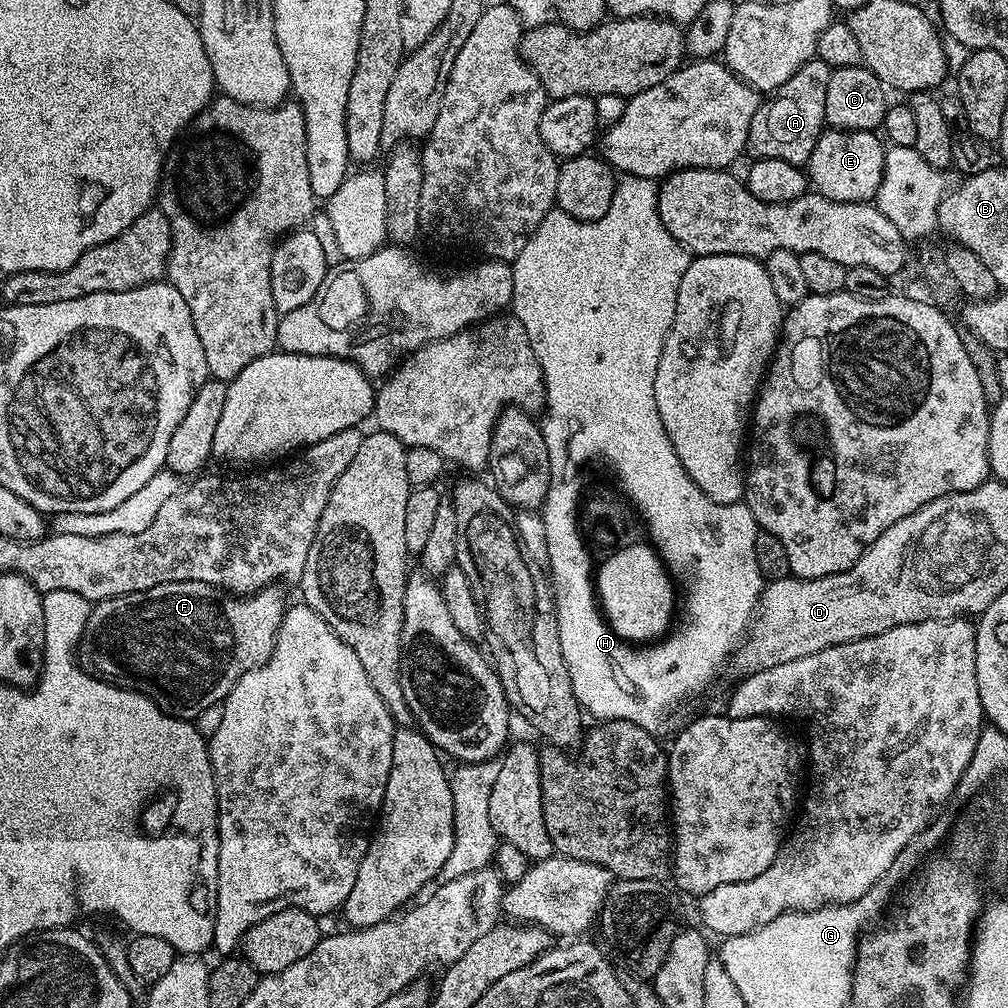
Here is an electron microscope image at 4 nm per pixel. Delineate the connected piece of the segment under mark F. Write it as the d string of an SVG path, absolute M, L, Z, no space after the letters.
M179 580L99 601L80 639L80 666L107 684L117 684L120 688L131 688L133 692L149 696L167 716L195 721L206 706L226 699L242 674L262 666L270 658L286 611L284 592L280 588L283 587L269 586L261 592L240 595L206 582Z

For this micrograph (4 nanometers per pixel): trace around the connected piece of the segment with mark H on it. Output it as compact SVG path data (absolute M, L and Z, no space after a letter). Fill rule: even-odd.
M625 175L625 176L624 176L624 177L623 177L623 179L621 179L621 180L620 180L620 181L619 181L619 183L617 183L617 186L616 186L616 189L615 189L615 190L614 190L614 202L610 202L610 210L606 210L606 214L602 214L602 218L598 218L598 219L597 219L597 220L579 220L579 219L578 219L578 218L574 218L574 217L573 217L573 216L571 216L571 215L570 215L570 214L566 214L566 213L565 213L565 212L562 212L562 211L559 211L559 210L553 210L553 211L550 211L550 212L548 212L548 213L546 213L546 214L545 214L545 216L544 216L544 217L543 217L543 218L542 218L542 222L538 222L538 226L537 226L537 227L536 227L536 229L534 229L534 231L533 231L533 232L532 232L532 234L531 234L531 236L529 236L529 238L528 238L528 241L527 241L527 242L526 242L526 246L522 246L522 250L521 250L521 251L520 251L520 253L519 253L519 254L518 254L518 255L517 255L517 256L516 256L516 258L515 258L515 260L513 260L513 261L511 261L511 266L512 266L512 277L513 277L513 278L514 278L514 294L513 294L513 295L512 295L512 303L511 303L511 305L510 305L510 312L511 312L511 315L513 315L513 316L516 316L516 317L517 317L517 318L518 318L518 322L522 322L522 326L523 326L523 327L524 327L524 329L525 329L525 330L526 330L526 338L527 338L527 339L528 339L528 341L529 341L529 342L530 342L530 346L531 346L531 347L532 347L532 353L533 353L533 354L534 354L534 356L535 356L535 358L536 358L536 361L537 361L537 362L538 362L538 366L539 366L539 367L540 367L540 369L541 369L541 370L542 370L542 374L543 374L543 375L544 375L544 402L545 402L545 405L546 405L546 407L545 407L545 408L544 408L544 409L543 409L543 412L542 412L542 417L543 417L543 416L544 416L544 420L543 420L543 419L541 419L541 420L540 420L540 421L539 421L539 426L540 426L540 429L541 429L541 430L542 430L542 434L543 434L543 435L544 435L544 441L545 441L545 442L546 442L546 450L547 450L547 451L548 451L548 453L549 453L549 454L550 454L550 490L549 490L549 491L548 491L548 493L547 493L547 494L546 494L546 498L545 498L545 499L544 499L544 503L543 503L543 505L542 505L542 515L543 515L543 517L544 517L544 525L545 525L545 526L546 526L546 540L547 540L547 542L548 542L548 559L547 559L547 561L546 561L546 567L548 567L548 568L549 568L549 570L548 570L548 569L547 569L547 571L548 571L548 572L549 572L549 573L550 573L550 587L551 587L551 589L552 589L552 594L553 594L553 597L554 597L554 600L555 600L555 605L556 605L556 621L557 621L557 622L558 622L558 634L559 634L559 635L560 635L560 645L561 645L561 646L562 646L562 658L566 658L566 666L567 666L567 667L568 667L568 669L569 669L569 670L570 670L570 682L571 682L571 683L572 683L572 685L573 685L573 686L574 686L574 694L575 694L575 695L576 695L576 697L577 697L577 698L578 698L578 702L579 702L579 703L580 703L580 706L581 706L581 709L583 709L583 711L584 711L584 712L585 712L585 713L587 713L587 715L588 715L588 716L589 716L589 717L592 717L592 716L597 716L597 717L596 717L596 718L595 718L595 719L596 719L596 720L597 720L597 721L600 721L600 722L603 722L603 721L608 721L608 720L625 720L625 721L626 721L626 722L632 722L632 723L634 723L634 724L637 724L637 725L638 725L638 726L640 726L640 727L644 727L644 728L645 728L645 729L646 729L646 730L647 730L647 731L648 731L648 732L650 732L650 733L655 733L655 732L656 732L656 731L657 731L657 729L656 729L656 727L658 727L658 726L659 726L659 724L660 724L660 723L662 723L662 722L663 722L663 720L664 720L664 715L666 715L666 714L667 714L667 712L668 712L668 711L670 711L670 710L671 710L671 708L672 708L672 707L674 707L674 706L675 706L675 704L676 704L676 703L678 703L678 702L679 702L679 700L684 700L684 699L686 699L686 698L687 698L687 696L696 696L696 695L698 695L698 694L699 694L699 692L700 692L700 691L702 691L702 690L703 690L703 688L708 688L708 687L710 687L710 686L711 686L711 684L712 684L712 679L714 679L714 678L715 678L715 676L716 676L716 675L718 675L718 674L719 674L719 672L720 672L720 667L722 667L722 666L723 666L723 664L724 664L724 663L726 663L726 662L727 662L727 660L728 660L728 663L729 663L729 660L730 660L730 657L731 657L731 656L732 656L732 655L733 655L733 653L735 653L735 651L736 651L736 649L737 649L737 647L738 647L738 645L739 645L739 643L740 643L740 641L741 641L741 640L743 640L743 639L744 639L744 637L745 637L745 635L746 635L746 633L747 633L747 631L748 631L748 629L749 629L749 627L750 627L750 625L751 625L751 623L752 623L752 621L753 621L753 619L754 619L754 617L755 617L755 615L756 615L756 613L757 613L757 611L758 611L758 605L759 605L759 602L760 602L760 593L761 593L761 592L763 592L763 591L764 591L764 585L765 585L765 583L766 583L766 581L765 581L765 578L764 578L764 576L763 576L763 574L761 574L761 573L760 573L760 571L759 571L759 570L758 570L758 562L757 562L757 561L756 561L756 559L755 559L755 558L754 558L754 542L755 542L755 541L756 541L756 534L757 534L757 531L758 531L758 525L757 525L757 523L756 523L756 519L755 519L755 518L754 518L754 514L750 514L750 510L749 510L749 509L748 509L748 506L747 506L747 504L745 504L745 503L743 503L743 502L741 502L741 503L739 503L739 504L719 504L719 503L718 503L718 502L714 502L714 501L713 501L713 500L711 500L711 499L710 499L710 498L706 498L706 494L702 494L702 490L698 490L698 486L697 486L697 485L696 485L696 483L695 483L695 482L693 482L693 480L692 480L692 479L691 479L691 478L689 478L689 477L688 477L688 475L687 475L687 474L686 474L686 470L685 470L685 469L684 469L684 467L683 467L683 466L682 466L682 462L678 462L678 454L674 454L674 446L673 446L673 445L672 445L672 443L671 443L671 442L670 442L670 438L669 438L669 437L668 437L668 435L667 435L667 434L666 434L666 430L665 430L665 429L664 429L664 427L663 427L663 426L662 426L662 418L658 418L658 406L657 406L657 405L656 405L656 403L655 403L655 402L654 402L654 374L658 374L658 358L662 358L662 346L663 346L663 345L664 345L664 343L665 343L665 342L666 342L666 338L667 338L667 337L668 337L668 331L669 331L669 330L670 330L670 326L671 326L671 325L672 325L672 319L673 319L673 318L674 318L674 310L675 310L675 309L676 309L676 303L677 303L677 302L678 302L678 282L682 282L682 274L686 274L686 270L687 270L687 269L688 269L688 261L689 261L689 259L690 259L690 253L689 253L689 251L688 251L688 249L687 249L687 248L684 248L684 247L683 247L683 246L682 246L682 245L680 245L680 244L679 244L679 242L677 242L677 240L675 240L675 238L673 238L673 237L672 237L672 236L671 236L671 234L669 234L669 233L668 233L668 231L667 231L667 230L666 230L666 226L665 226L665 225L664 225L664 223L662 223L662 221L661 221L661 220L660 220L660 211L659 211L659 210L658 210L658 198L659 198L659 197L660 197L660 194L659 194L659 191L658 191L658 184L657 184L657 181L656 181L656 180L648 180L648 179L647 179L647 178L645 178L645 177L644 177L644 176L629 176L629 175ZM588 487L592 487L592 488L600 488L600 487L604 487L604 488L621 488L621 490L622 490L622 491L624 491L624 492L592 492L592 493L591 493L591 495L590 495L590 493L588 493ZM588 504L600 504L600 508L596 508L596 512L592 512L592 516L591 516L591 517L590 517L590 518L586 518L586 510L587 510L587 509L588 509ZM636 516L637 516L637 518L638 518L638 519L640 519L640 524L641 524L641 526L642 526L642 527L644 527L644 528L645 528L645 530L646 530L646 531L648 531L648 532L664 532L664 540L665 540L665 544L664 544L664 560L663 560L663 558L662 558L662 557L660 557L660 556L659 556L659 554L658 554L658 553L656 553L656 548L655 548L655 546L654 546L654 545L652 545L652 544L651 544L651 542L650 542L650 541L648 541L648 540L647 540L647 538L646 538L646 537L644 537L644 532L643 532L643 530L642 530L642 529L640 529L640 524L639 524L639 522L638 522L638 521L636 521ZM591 535L592 535L592 536L593 536L593 538L594 538L594 539L596 539L596 540L616 540L616 544L604 544L604 545L602 545L602 546L601 546L601 548L600 548L600 561L598 561L598 562L597 562L597 564L596 564L596 568L595 568L595 566L594 566L594 565L592 565L592 563L594 563L594 562L595 562L595 560L596 560L596 556L595 556L595 554L594 554L594 553L592 553L592 536L591 536ZM679 564L681 564L681 566L682 566L682 567L684 567L684 568L688 568L688 593L686 593L686 594L685 594L685 596L684 596L684 609L682 609L682 610L681 610L681 612L676 612L676 613L674 613L674 614L673 614L673 616L672 616L672 611L674 611L674 610L675 610L675 608L676 608L676 588L675 588L675 586L674 586L674 585L672 585L672 580L671 580L671 578L670 578L670 577L668 577L668 568L676 568L676 567L678 567L678 566L679 566Z

